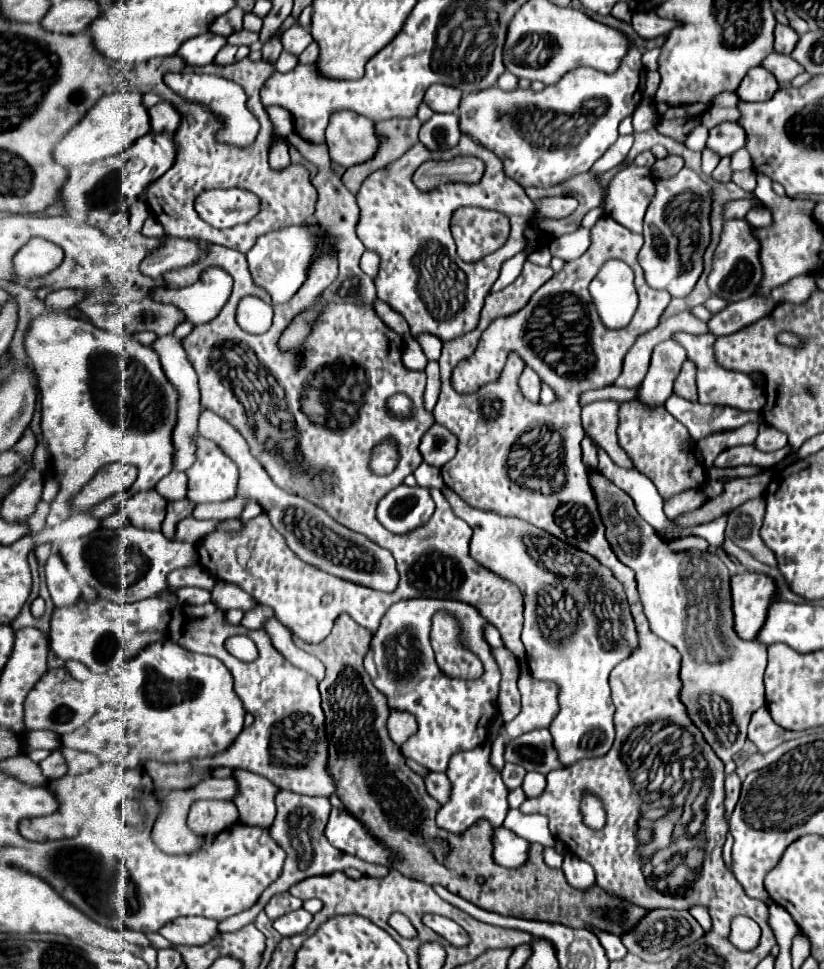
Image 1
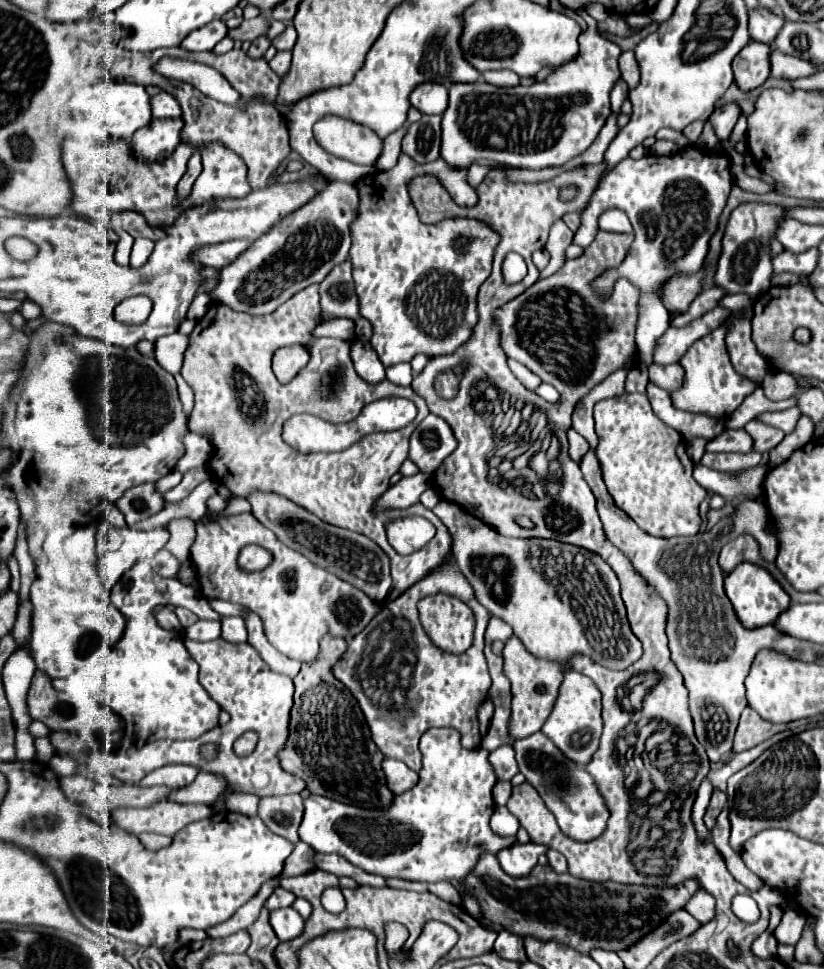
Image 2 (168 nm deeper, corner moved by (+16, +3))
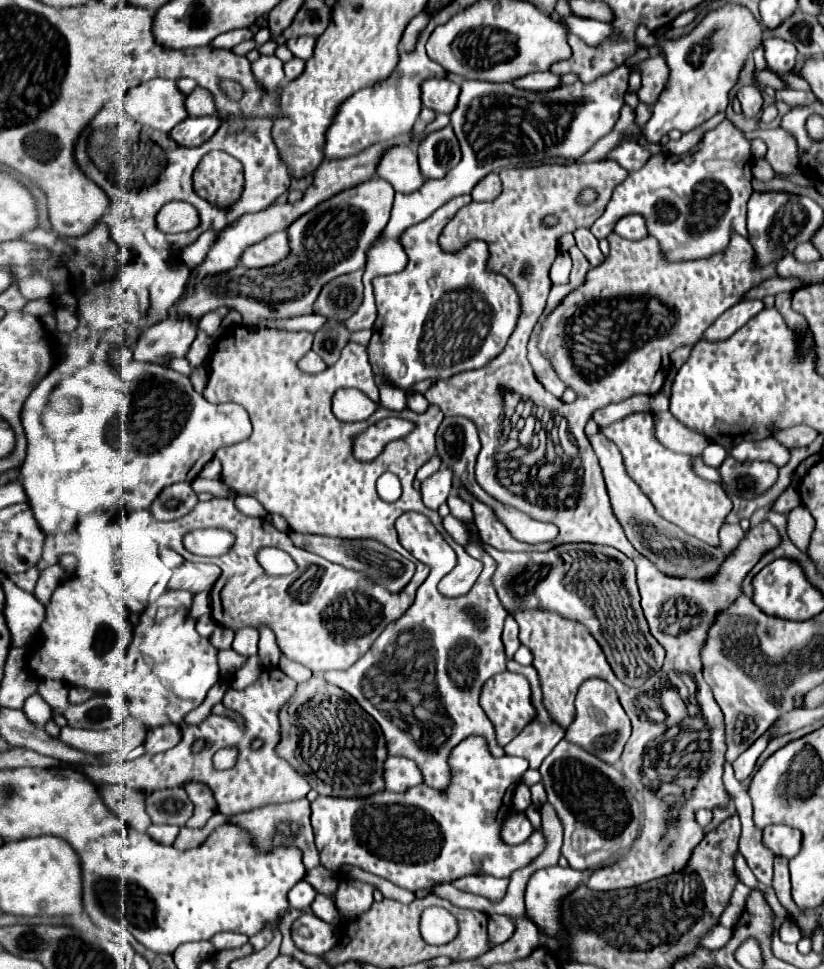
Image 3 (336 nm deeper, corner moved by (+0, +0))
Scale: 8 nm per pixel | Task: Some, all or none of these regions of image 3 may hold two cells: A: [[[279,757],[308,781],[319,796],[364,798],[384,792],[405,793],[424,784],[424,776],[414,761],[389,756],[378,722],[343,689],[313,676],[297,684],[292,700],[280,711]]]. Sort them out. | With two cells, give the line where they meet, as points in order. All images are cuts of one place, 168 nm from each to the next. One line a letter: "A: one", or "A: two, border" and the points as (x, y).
A: two, border (389, 756), (383, 762), (385, 789)

